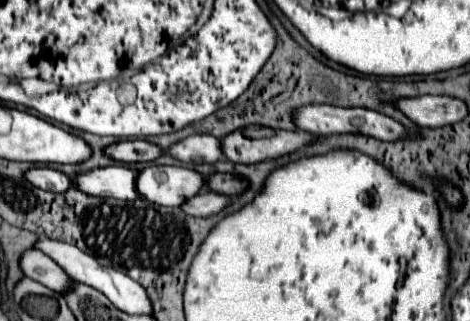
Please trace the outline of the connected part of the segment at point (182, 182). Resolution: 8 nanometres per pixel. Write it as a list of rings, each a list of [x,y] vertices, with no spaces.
[[[146,167],[138,175],[138,191],[142,199],[156,205],[180,207],[206,187],[206,177],[186,167]]]

